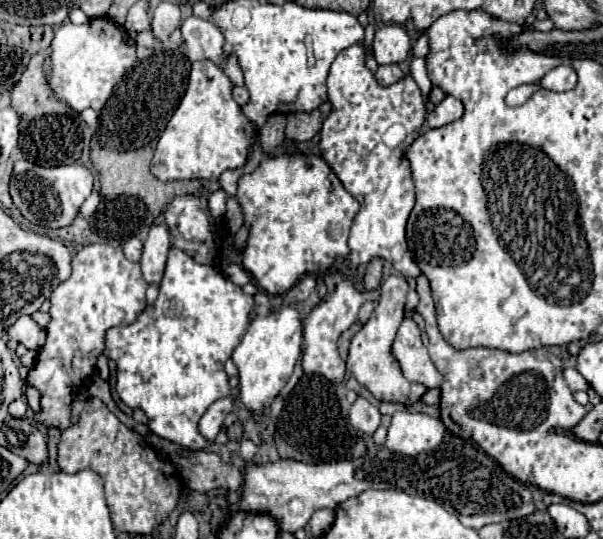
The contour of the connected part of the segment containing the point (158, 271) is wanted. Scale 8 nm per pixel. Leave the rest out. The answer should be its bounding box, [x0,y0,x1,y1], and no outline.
[140,225,172,285]

